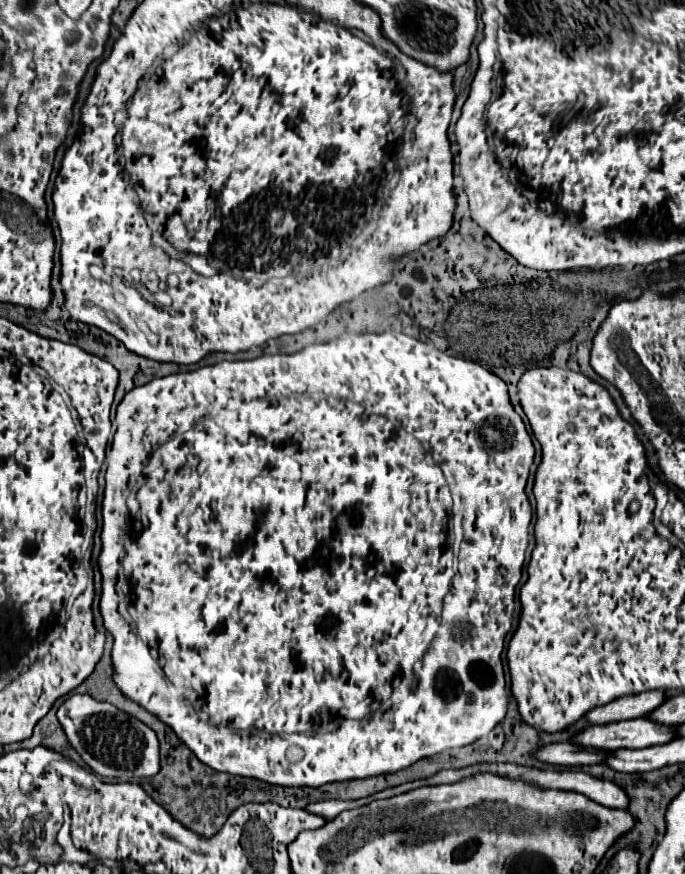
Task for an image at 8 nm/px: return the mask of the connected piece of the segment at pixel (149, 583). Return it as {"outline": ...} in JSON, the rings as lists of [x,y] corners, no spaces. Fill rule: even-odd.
{"outline":[[[402,332],[342,334],[330,342],[306,346],[294,354],[264,354],[254,360],[236,362],[224,360],[214,366],[178,372],[136,386],[118,404],[116,426],[107,456],[106,488],[102,500],[102,518],[106,520],[100,536],[102,552],[98,556],[102,575],[100,616],[104,628],[114,634],[112,666],[116,668],[112,668],[112,680],[124,698],[136,702],[170,726],[202,764],[216,772],[256,778],[268,784],[320,788],[328,782],[392,774],[408,768],[420,758],[468,746],[494,730],[506,716],[508,694],[500,654],[504,650],[504,636],[512,628],[514,590],[522,578],[524,554],[528,548],[532,508],[524,488],[534,460],[534,446],[522,418],[514,412],[508,400],[508,386],[496,374],[482,364],[448,356],[436,346]],[[178,416],[190,418],[182,424],[186,428],[180,428],[176,422]],[[434,452],[440,456],[444,470],[452,472],[454,479],[444,478]],[[451,484],[460,488],[458,494],[464,504],[464,540],[461,511],[454,510],[451,516],[455,537],[451,549],[455,559],[458,556],[456,578],[452,566],[446,566],[444,546],[446,522],[452,508],[452,494],[448,490]],[[120,581],[126,581],[122,590],[130,592],[130,626],[144,644],[132,640],[128,622],[117,609],[121,598],[116,585]],[[130,642],[134,642],[134,648],[136,642],[140,644],[140,654],[132,654],[132,660],[128,658]],[[290,746],[302,750],[298,762],[288,758]]]}

